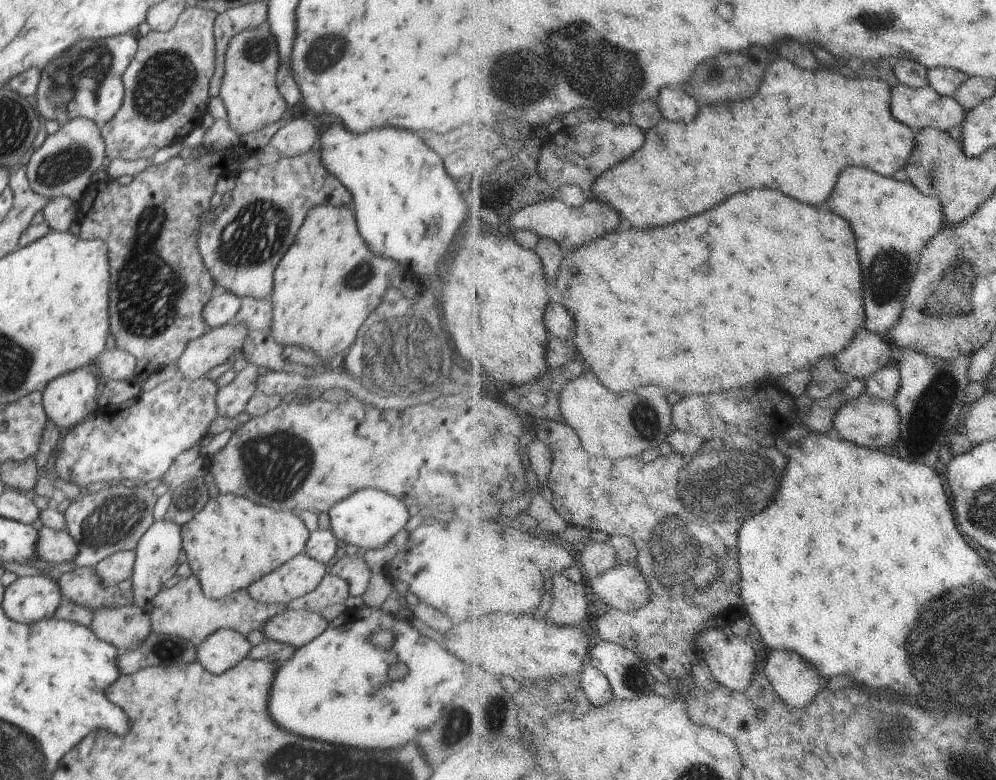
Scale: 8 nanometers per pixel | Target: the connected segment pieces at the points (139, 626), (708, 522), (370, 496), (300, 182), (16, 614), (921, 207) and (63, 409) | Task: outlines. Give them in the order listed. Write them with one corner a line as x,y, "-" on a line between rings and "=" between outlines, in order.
142,603
122,608
98,608
93,614
92,632
116,647
120,654
136,650
150,636
149,613
143,609
=
539,421
535,423
535,433
553,451
548,486
555,495
552,502
555,510
571,526
600,530
610,536
632,536
641,552
637,563
654,590
652,602
642,610
612,610
594,619
599,636
652,660
671,678
688,678
694,670
696,658
702,659
698,636
712,628
724,628
748,615
743,600
741,530
750,518
762,514
776,502
788,468
788,456
776,446
762,446
752,435
738,434
707,441
696,455
673,451
652,464
646,464
640,456
608,460
589,453
578,430
565,421
=
365,488
334,504
328,511
330,529
337,540
360,546
366,550
384,548
410,520
410,512
404,501
380,489
=
312,149
306,154
292,158
281,157
280,162
272,166
244,170
235,177
232,200
226,206
220,205
208,209
200,216
200,230
198,230
200,256
217,286
222,286
239,298
250,296
250,298
270,299
274,286
274,271
294,242
306,218
306,212
316,204
331,203
346,206
348,202
350,202
350,192
324,168
319,150
=
21,576
5,588
1,607
12,620
30,624
54,617
62,598
62,590
54,578
=
848,168
842,174
838,192
834,192
834,196
828,200
828,208
838,212
840,216
846,216
854,224
854,230
858,232
858,240
862,244
862,262
866,264
866,304
868,304
868,320
865,328
870,328
870,332
887,334
902,320
902,314
906,310
904,306
920,266
922,251
941,231
945,218
941,200
938,197
926,196
910,180
899,182
894,177
880,176
870,168
=
88,365
51,380
45,386
42,396
46,420
54,423
60,429
71,429
76,424
88,419
90,415
96,414
98,409
96,394
98,394
98,386
101,384
98,377
94,366

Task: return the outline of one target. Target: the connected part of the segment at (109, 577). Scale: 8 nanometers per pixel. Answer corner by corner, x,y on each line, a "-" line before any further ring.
122,550
98,561
94,567
102,584
109,587
131,578
134,562
135,551

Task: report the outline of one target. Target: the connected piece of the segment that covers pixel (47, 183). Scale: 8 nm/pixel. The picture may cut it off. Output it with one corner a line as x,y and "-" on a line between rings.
74,118
61,125
60,130
47,136
39,148
33,151
26,167
30,188
48,199
70,198
78,202
88,193
92,174
105,167
105,142
101,126
93,120

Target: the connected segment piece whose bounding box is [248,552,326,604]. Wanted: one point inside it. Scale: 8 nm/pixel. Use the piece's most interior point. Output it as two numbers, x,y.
300,575

